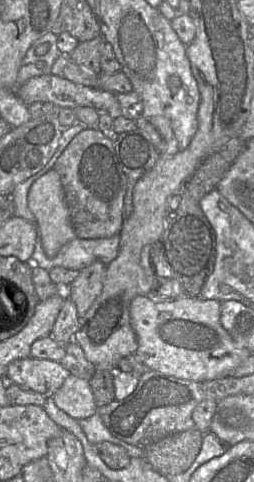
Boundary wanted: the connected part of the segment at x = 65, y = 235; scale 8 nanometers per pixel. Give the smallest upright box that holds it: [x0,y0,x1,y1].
[27,168,76,257]

